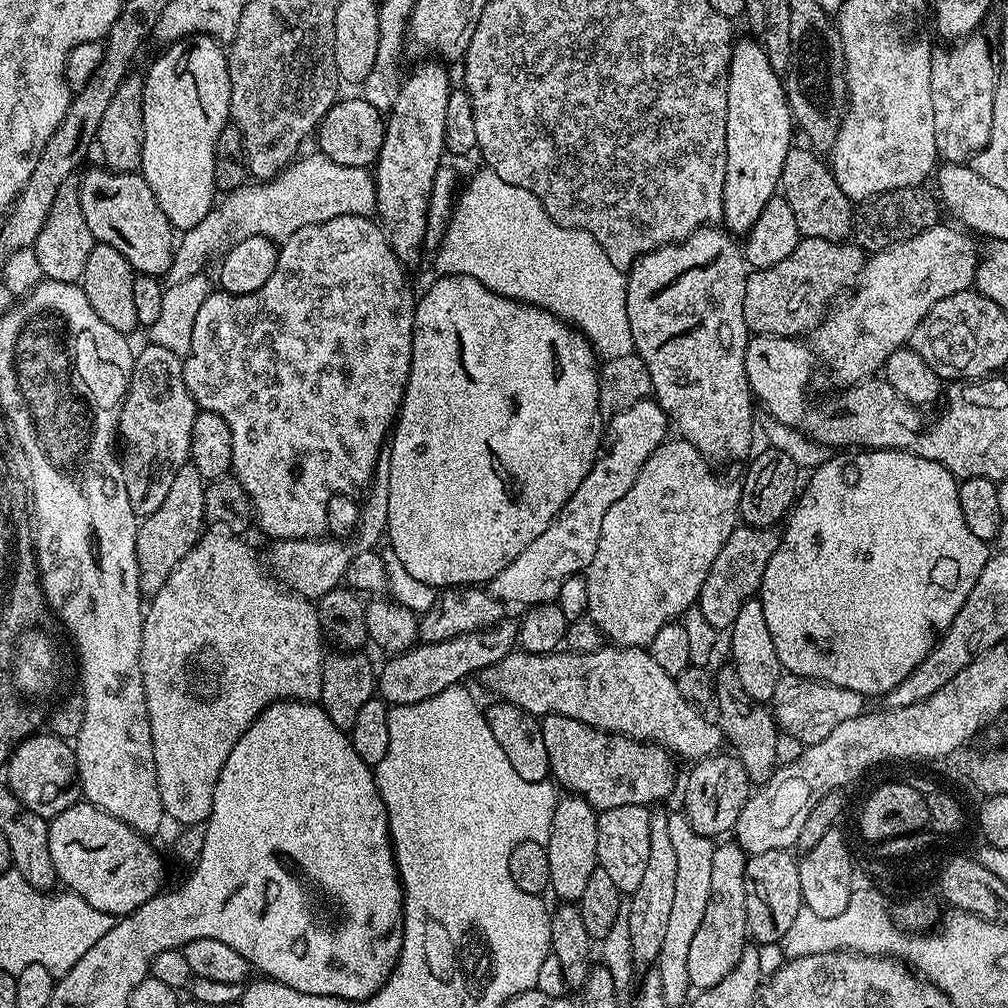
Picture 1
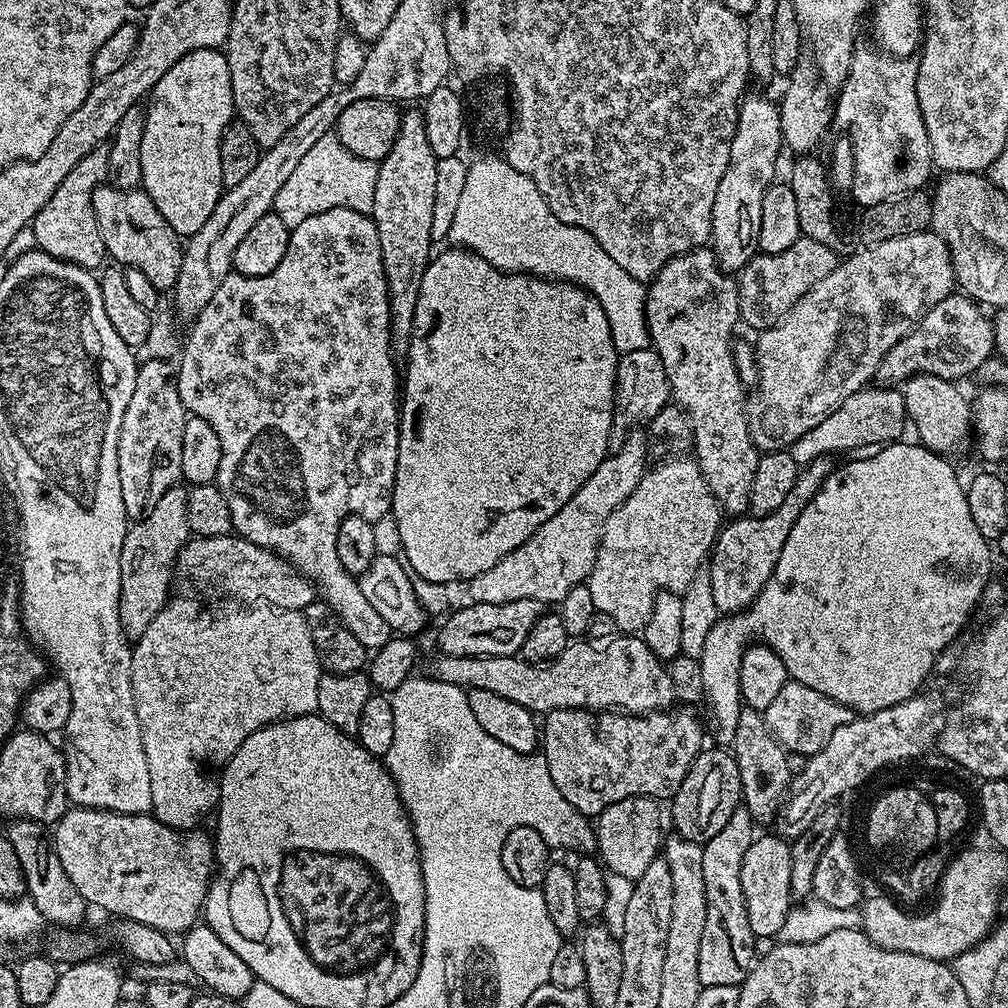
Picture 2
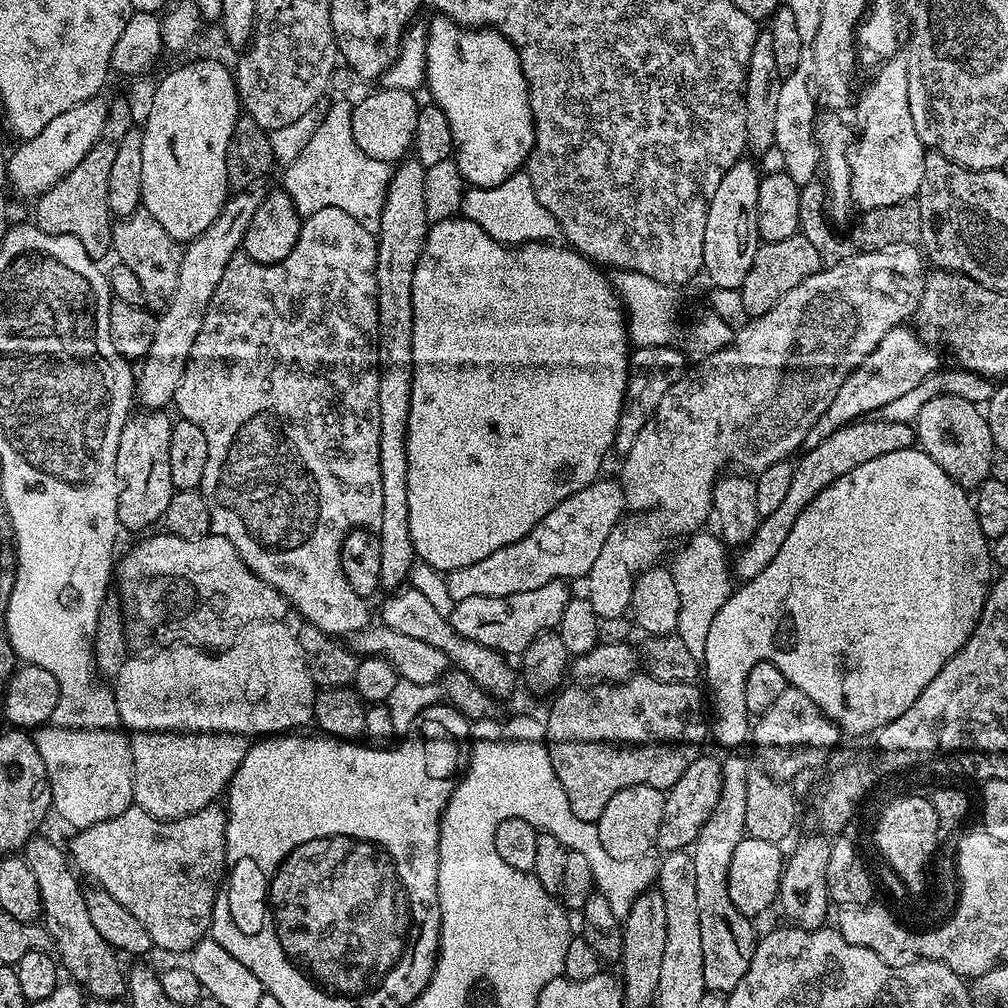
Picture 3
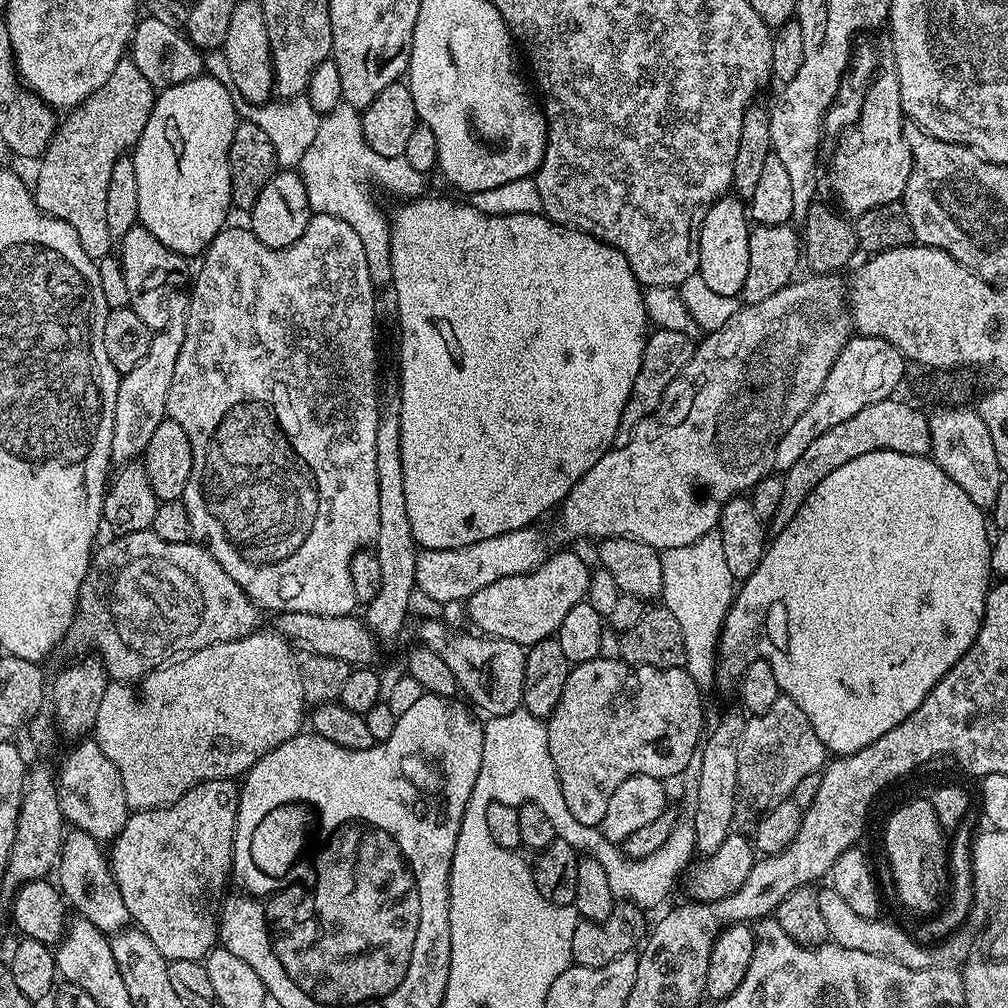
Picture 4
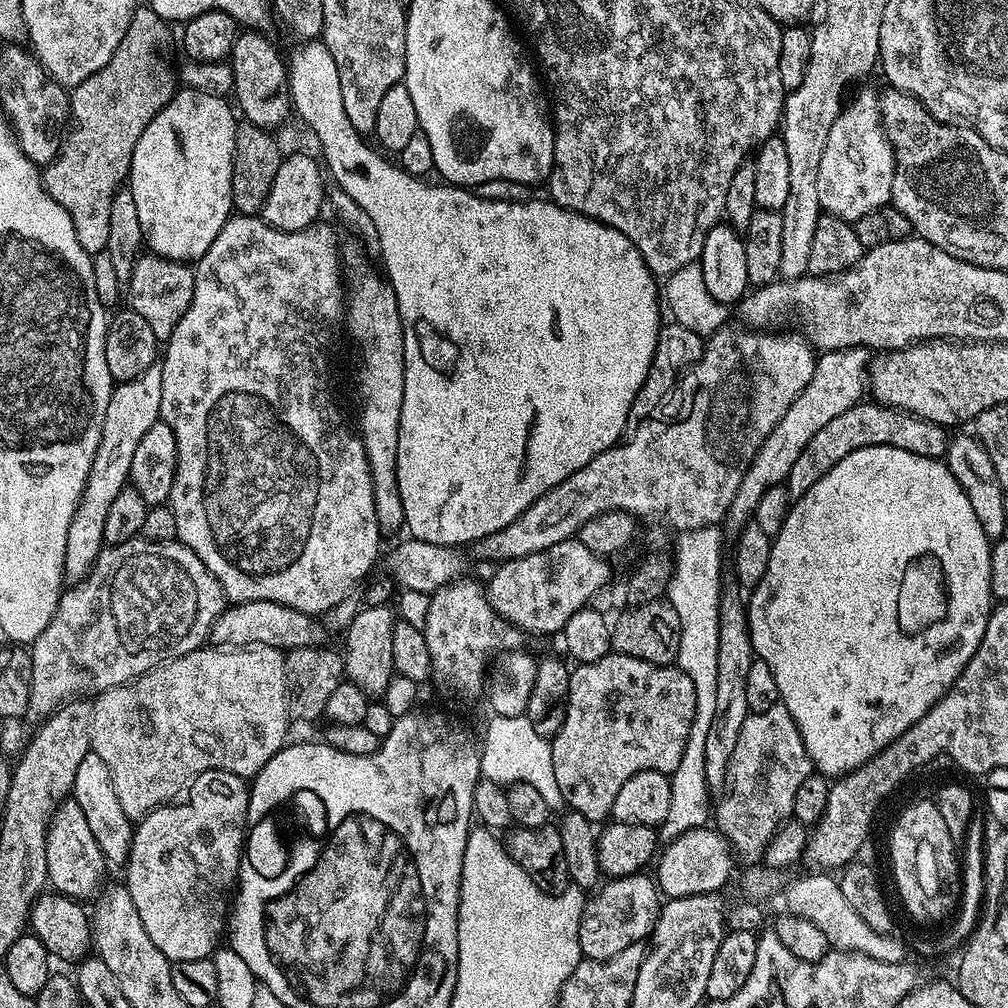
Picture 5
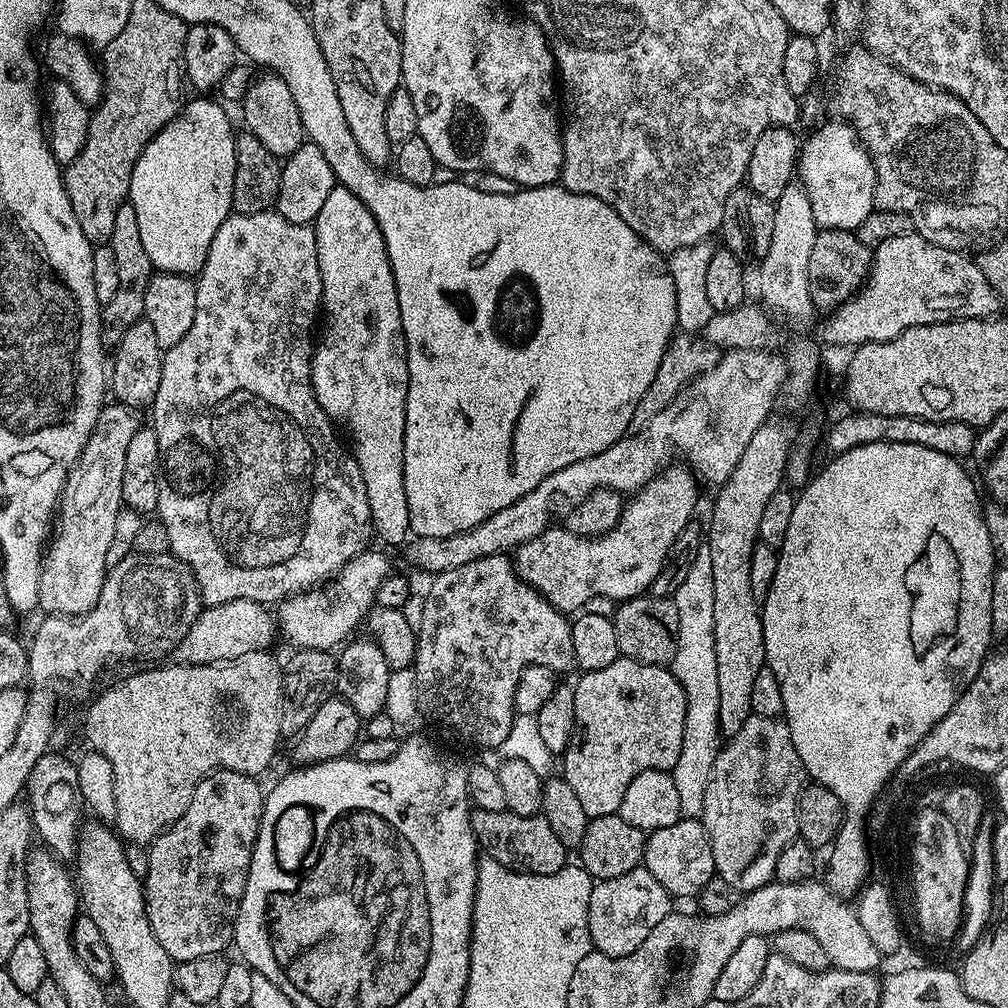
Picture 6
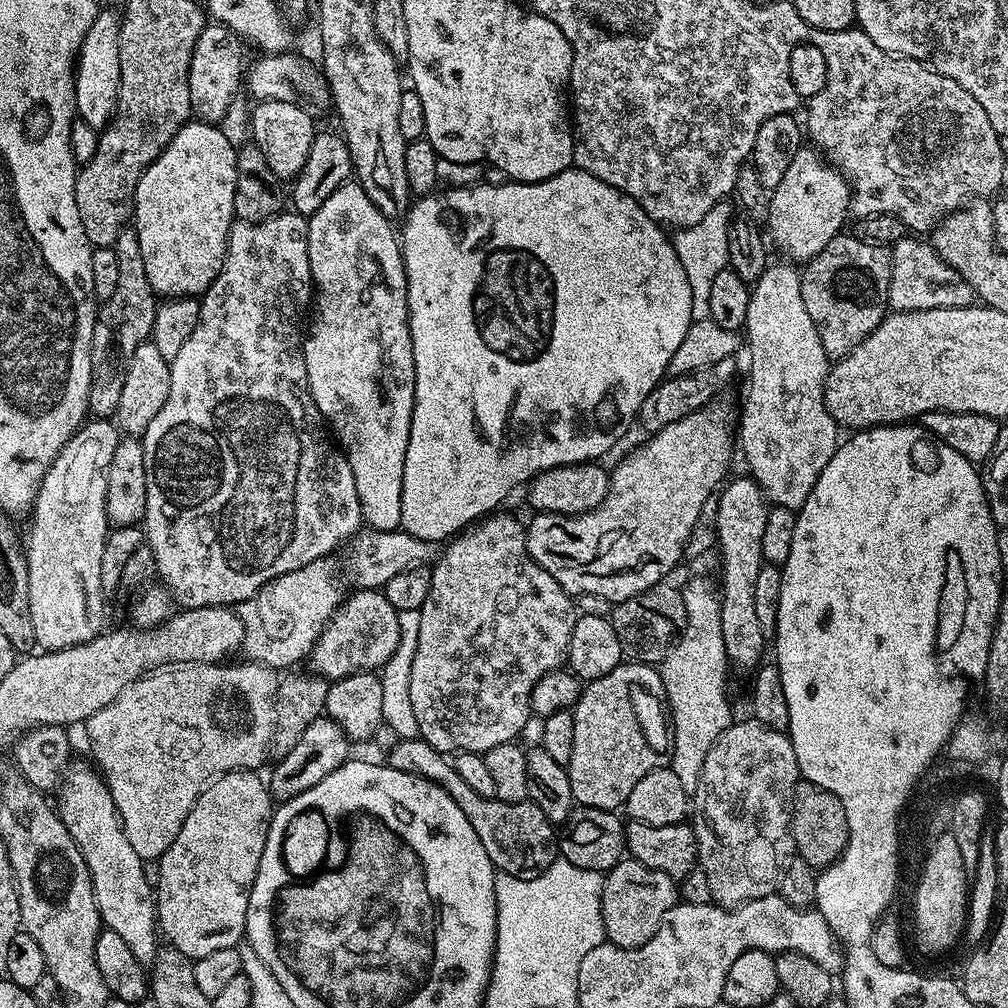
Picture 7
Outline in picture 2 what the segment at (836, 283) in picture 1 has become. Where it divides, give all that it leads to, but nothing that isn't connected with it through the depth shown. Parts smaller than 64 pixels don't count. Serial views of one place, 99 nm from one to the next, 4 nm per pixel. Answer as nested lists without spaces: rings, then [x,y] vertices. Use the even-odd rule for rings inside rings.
[[[803,234],[782,254],[760,252],[738,273],[740,320],[755,330],[772,328],[815,284],[834,271],[837,263],[838,253],[830,250],[830,246],[822,246],[822,242],[814,242],[814,238]]]

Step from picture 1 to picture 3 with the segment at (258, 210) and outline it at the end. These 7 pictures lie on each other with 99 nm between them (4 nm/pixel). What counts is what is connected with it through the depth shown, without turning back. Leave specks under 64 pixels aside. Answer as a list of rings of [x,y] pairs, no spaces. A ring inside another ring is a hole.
[[[351,99],[336,100],[325,110],[320,125],[313,130],[304,149],[285,170],[282,188],[290,194],[301,218],[313,216],[318,210],[337,208],[346,210],[350,218],[362,222],[366,230],[376,234],[380,231],[382,206],[394,168],[393,165],[378,162],[378,158],[370,158],[370,154],[362,154],[362,150],[358,150],[352,125],[353,107]]]

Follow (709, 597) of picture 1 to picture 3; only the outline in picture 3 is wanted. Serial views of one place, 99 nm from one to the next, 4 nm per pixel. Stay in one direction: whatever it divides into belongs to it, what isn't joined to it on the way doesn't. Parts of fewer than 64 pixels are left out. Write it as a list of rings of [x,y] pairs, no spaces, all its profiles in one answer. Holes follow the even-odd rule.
[[[861,418],[834,430],[834,434],[826,434],[826,438],[818,442],[818,446],[807,449],[803,453],[805,456],[800,461],[795,461],[794,478],[790,481],[790,491],[786,493],[785,500],[769,516],[761,519],[754,535],[737,551],[740,553],[734,556],[730,564],[735,579],[740,582],[752,580],[762,574],[762,570],[766,570],[770,562],[774,562],[778,550],[782,550],[782,542],[786,542],[786,534],[790,534],[794,522],[798,522],[798,514],[802,514],[802,510],[810,506],[810,502],[814,502],[814,498],[819,492],[826,490],[830,482],[854,470],[854,466],[870,462],[870,458],[894,454],[894,450],[906,450],[916,443],[916,429],[912,424],[890,422],[883,418]]]

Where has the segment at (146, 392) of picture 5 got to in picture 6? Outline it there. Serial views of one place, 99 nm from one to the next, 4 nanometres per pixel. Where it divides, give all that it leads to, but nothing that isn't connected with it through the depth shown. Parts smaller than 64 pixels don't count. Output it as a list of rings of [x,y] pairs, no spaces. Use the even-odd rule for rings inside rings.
[[[119,402],[109,403],[98,414],[98,422],[94,426],[94,430],[90,434],[90,438],[86,442],[86,446],[82,450],[82,454],[76,460],[76,465],[72,467],[68,473],[68,481],[64,484],[64,492],[60,496],[58,511],[54,517],[54,531],[51,533],[50,539],[46,545],[44,553],[44,562],[40,565],[40,603],[41,609],[45,613],[54,616],[82,616],[91,610],[98,602],[98,594],[102,594],[102,582],[110,567],[106,562],[106,550],[110,550],[110,538],[114,538],[114,521],[118,519],[121,507],[124,504],[122,498],[122,470],[126,470],[126,446],[130,446],[130,441],[134,439],[134,434],[142,426],[142,420],[139,420],[137,413],[133,409],[126,407]]]

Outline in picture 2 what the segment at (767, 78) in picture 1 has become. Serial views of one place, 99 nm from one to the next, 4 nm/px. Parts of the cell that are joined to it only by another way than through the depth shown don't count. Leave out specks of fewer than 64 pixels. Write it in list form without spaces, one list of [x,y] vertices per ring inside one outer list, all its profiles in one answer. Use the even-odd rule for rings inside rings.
[[[745,95],[740,102],[736,133],[730,142],[730,162],[722,182],[718,182],[718,194],[714,194],[712,211],[712,239],[710,247],[716,253],[716,261],[729,274],[739,273],[758,254],[758,230],[762,222],[762,194],[777,179],[776,155],[782,152],[784,135],[780,125],[780,109],[777,101],[764,96]]]

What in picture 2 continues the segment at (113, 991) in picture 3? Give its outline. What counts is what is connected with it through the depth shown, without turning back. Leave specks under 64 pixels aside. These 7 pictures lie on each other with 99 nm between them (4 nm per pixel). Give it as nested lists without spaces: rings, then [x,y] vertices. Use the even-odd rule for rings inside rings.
[[[13,819],[6,831],[10,838],[10,846],[18,854],[18,862],[22,862],[22,874],[26,878],[27,899],[34,902],[37,910],[44,915],[49,925],[61,924],[64,930],[72,930],[84,920],[84,911],[89,911],[90,905],[78,894],[74,882],[66,875],[66,869],[62,862],[58,862],[56,845],[49,829],[41,824],[39,820]]]

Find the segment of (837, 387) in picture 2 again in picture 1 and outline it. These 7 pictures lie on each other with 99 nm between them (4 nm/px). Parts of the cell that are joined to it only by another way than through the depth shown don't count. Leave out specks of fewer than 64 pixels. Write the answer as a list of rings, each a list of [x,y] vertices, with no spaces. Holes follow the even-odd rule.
[[[937,222],[937,224],[935,224],[930,230],[922,230],[922,234],[914,234],[914,238],[903,240],[894,246],[890,246],[886,252],[871,253],[871,255],[867,257],[864,265],[862,279],[855,285],[854,291],[851,294],[848,294],[853,294],[853,296],[845,295],[843,299],[841,299],[839,303],[837,303],[835,307],[825,315],[824,319],[816,325],[810,336],[811,347],[818,353],[819,359],[821,356],[821,358],[828,363],[829,370],[836,375],[836,380],[840,383],[840,386],[859,384],[860,381],[869,379],[873,374],[879,373],[881,369],[883,369],[886,358],[888,358],[896,348],[905,347],[905,345],[911,341],[914,330],[918,326],[918,322],[922,322],[922,318],[926,318],[926,314],[935,306],[935,304],[942,302],[942,298],[950,298],[950,294],[954,294],[955,292],[967,292],[973,287],[973,285],[975,285],[978,248],[975,248],[975,246],[972,245],[973,237],[971,235],[965,234],[959,227],[951,227],[952,228],[947,228],[947,226],[944,225],[944,222]]]

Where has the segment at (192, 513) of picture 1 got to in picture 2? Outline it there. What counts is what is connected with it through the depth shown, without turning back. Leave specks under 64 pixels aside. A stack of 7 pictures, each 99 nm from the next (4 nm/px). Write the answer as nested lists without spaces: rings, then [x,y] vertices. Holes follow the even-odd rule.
[[[177,486],[166,490],[162,498],[154,505],[154,510],[150,510],[139,520],[129,527],[126,538],[122,542],[122,578],[120,579],[120,597],[118,598],[118,614],[124,627],[124,636],[130,641],[135,642],[146,634],[146,626],[154,622],[156,615],[162,611],[165,604],[170,599],[168,586],[172,580],[172,567],[177,567],[180,559],[180,552],[184,545],[188,543],[190,533],[188,531],[188,488]]]

